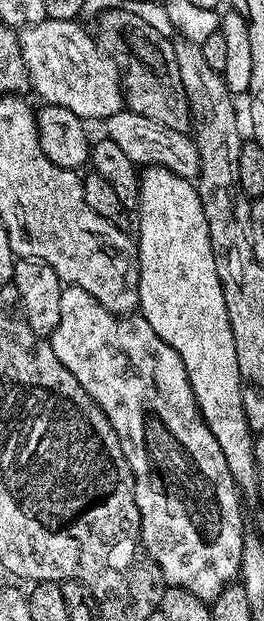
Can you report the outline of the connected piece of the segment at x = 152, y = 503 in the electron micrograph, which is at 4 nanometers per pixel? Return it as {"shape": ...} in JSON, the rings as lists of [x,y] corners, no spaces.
{"shape":[[[69,284],[60,289],[58,322],[56,328],[50,333],[50,339],[52,339],[50,340],[50,347],[54,350],[58,362],[62,362],[62,366],[66,370],[70,370],[70,374],[74,374],[74,378],[78,378],[80,387],[84,388],[90,399],[104,411],[104,417],[110,422],[112,429],[116,431],[116,437],[122,446],[122,454],[132,471],[136,494],[136,512],[140,521],[140,538],[145,552],[159,566],[163,583],[186,590],[190,594],[197,596],[199,600],[213,601],[227,584],[235,581],[240,575],[240,559],[242,558],[246,528],[244,528],[243,518],[240,517],[239,498],[241,499],[241,497],[238,495],[238,489],[232,482],[232,475],[226,466],[222,448],[218,446],[214,434],[210,434],[206,422],[200,416],[196,399],[190,390],[188,375],[182,366],[182,358],[178,358],[175,350],[166,342],[162,342],[162,338],[158,338],[158,334],[154,334],[150,322],[146,322],[143,316],[124,314],[118,317],[115,312],[107,312],[95,298],[90,294],[86,294],[86,290],[82,290],[76,284]]]}

